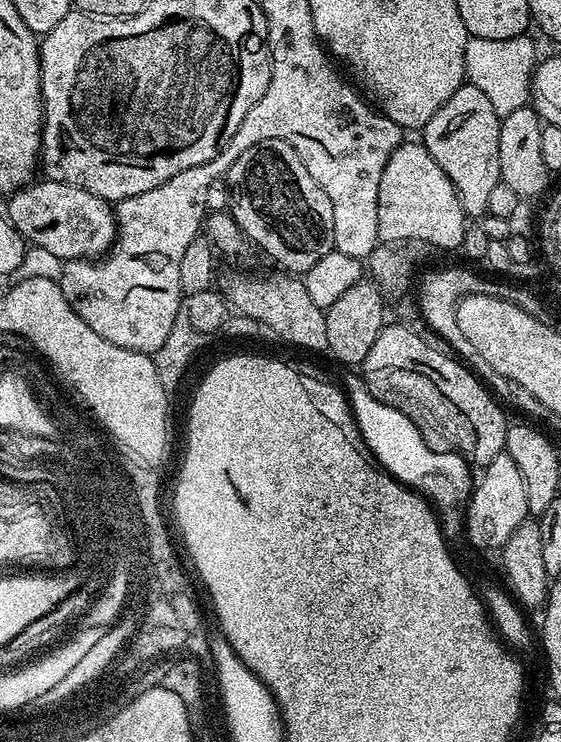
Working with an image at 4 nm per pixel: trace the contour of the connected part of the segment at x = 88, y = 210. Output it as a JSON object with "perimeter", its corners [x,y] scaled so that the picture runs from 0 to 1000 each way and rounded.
{"perimeter":[[[71,240],[21,260],[11,275],[12,294],[32,315],[55,333],[89,337],[109,353],[171,350],[184,346],[207,323],[210,309],[201,276],[139,251]]]}

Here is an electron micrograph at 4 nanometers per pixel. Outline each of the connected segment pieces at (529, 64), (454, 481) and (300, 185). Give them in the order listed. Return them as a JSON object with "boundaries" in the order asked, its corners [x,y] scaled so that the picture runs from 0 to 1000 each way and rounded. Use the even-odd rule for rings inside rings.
{"boundaries":[[[[947,47],[875,54],[840,50],[831,57],[831,89],[827,101],[832,112],[852,116],[859,127],[879,140],[881,148],[898,158],[943,139],[948,123],[948,98],[955,96],[959,74],[948,61]]],[[[640,505],[617,508],[613,518],[620,542],[627,547],[627,561],[642,575],[642,593],[654,600],[676,629],[706,643],[715,652],[725,652],[729,658],[754,666],[772,681],[786,679],[791,685],[802,685],[820,678],[825,681],[836,673],[845,647],[834,643],[834,621],[811,609],[775,609],[756,594],[758,584],[745,580],[742,566],[725,554],[711,555],[702,553],[702,547],[674,542],[674,536],[656,530],[656,522]]],[[[476,189],[460,191],[460,197],[446,197],[439,208],[428,209],[424,218],[410,224],[406,244],[406,278],[422,305],[435,313],[435,319],[451,330],[458,329],[492,356],[501,356],[513,369],[540,369],[574,348],[574,342],[588,342],[595,337],[595,283],[588,278],[588,267],[581,267],[581,256],[553,240],[553,229],[538,224],[538,213],[510,191]]]]}

